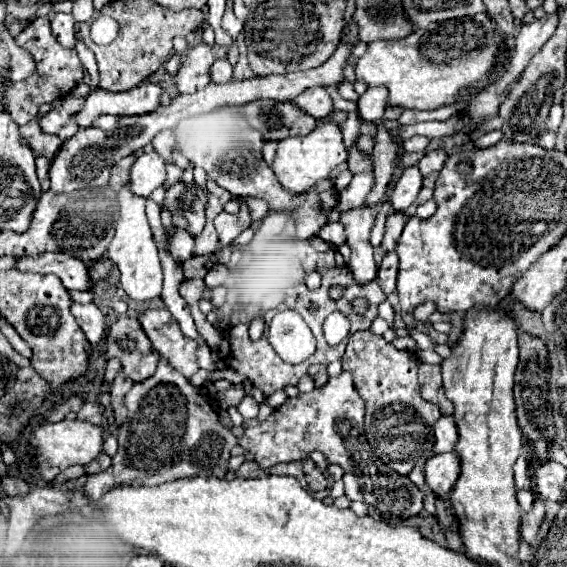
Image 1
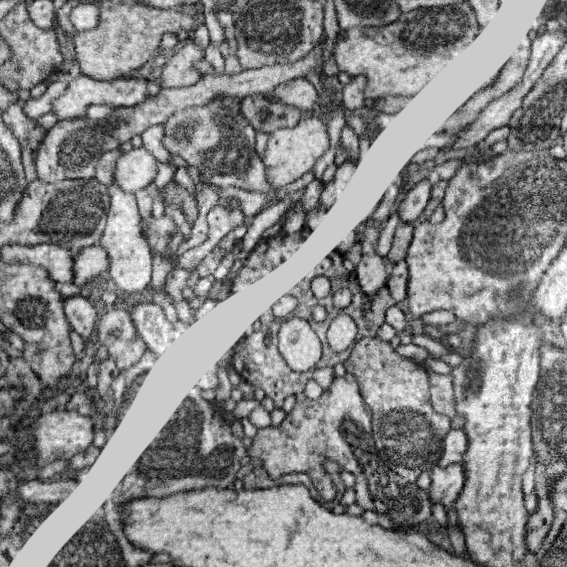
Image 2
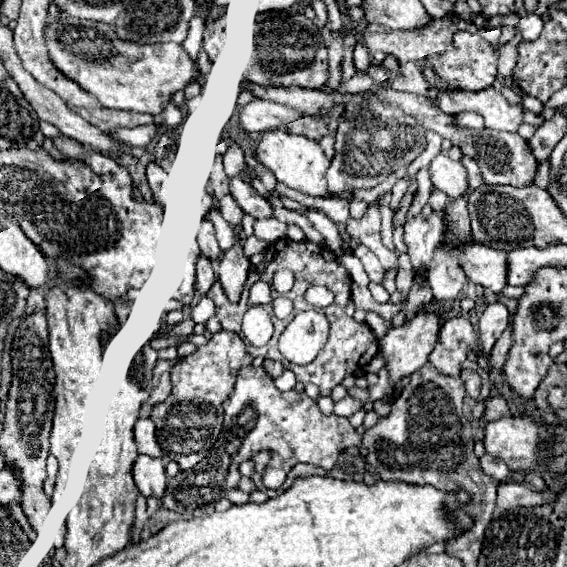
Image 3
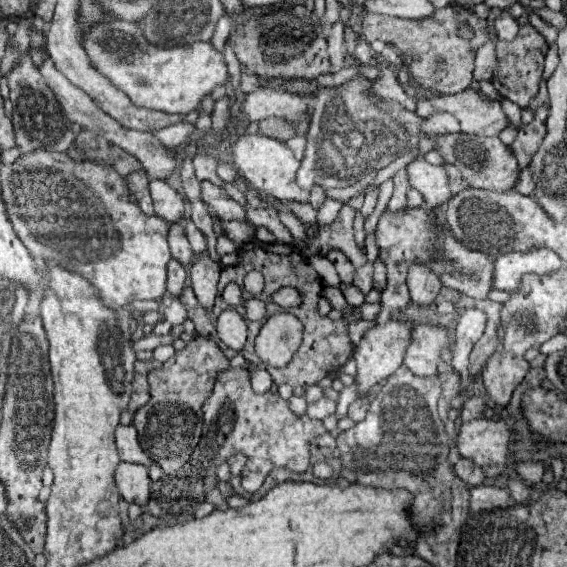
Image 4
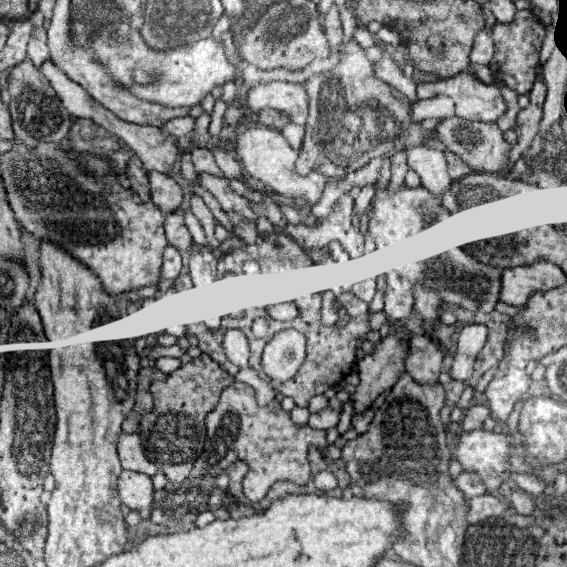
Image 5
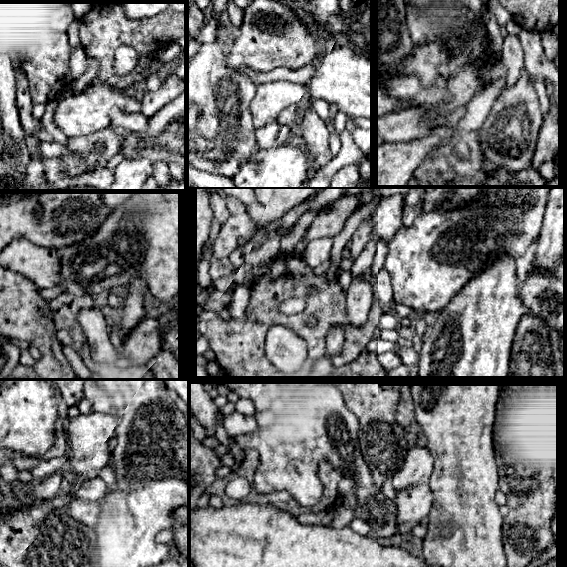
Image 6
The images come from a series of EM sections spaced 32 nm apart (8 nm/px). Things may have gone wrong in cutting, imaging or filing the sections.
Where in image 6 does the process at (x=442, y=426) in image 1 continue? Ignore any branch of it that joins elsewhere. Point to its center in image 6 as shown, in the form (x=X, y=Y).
(x=417, y=467)

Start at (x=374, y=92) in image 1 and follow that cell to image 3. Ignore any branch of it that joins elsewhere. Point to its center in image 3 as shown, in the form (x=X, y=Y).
(x=174, y=117)

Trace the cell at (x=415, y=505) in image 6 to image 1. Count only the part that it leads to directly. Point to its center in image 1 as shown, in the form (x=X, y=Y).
(x=440, y=474)

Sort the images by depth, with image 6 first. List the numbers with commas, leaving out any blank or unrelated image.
6, 5, 4, 3, 2, 1

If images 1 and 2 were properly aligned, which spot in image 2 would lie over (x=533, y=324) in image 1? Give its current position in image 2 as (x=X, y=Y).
(x=554, y=341)

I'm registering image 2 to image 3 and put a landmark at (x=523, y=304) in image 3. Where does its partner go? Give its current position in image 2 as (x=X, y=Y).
(x=52, y=300)

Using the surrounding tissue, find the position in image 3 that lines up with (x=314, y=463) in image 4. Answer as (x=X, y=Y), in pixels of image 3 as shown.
(x=341, y=461)

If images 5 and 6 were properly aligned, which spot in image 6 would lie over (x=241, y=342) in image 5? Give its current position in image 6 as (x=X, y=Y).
(x=330, y=333)

